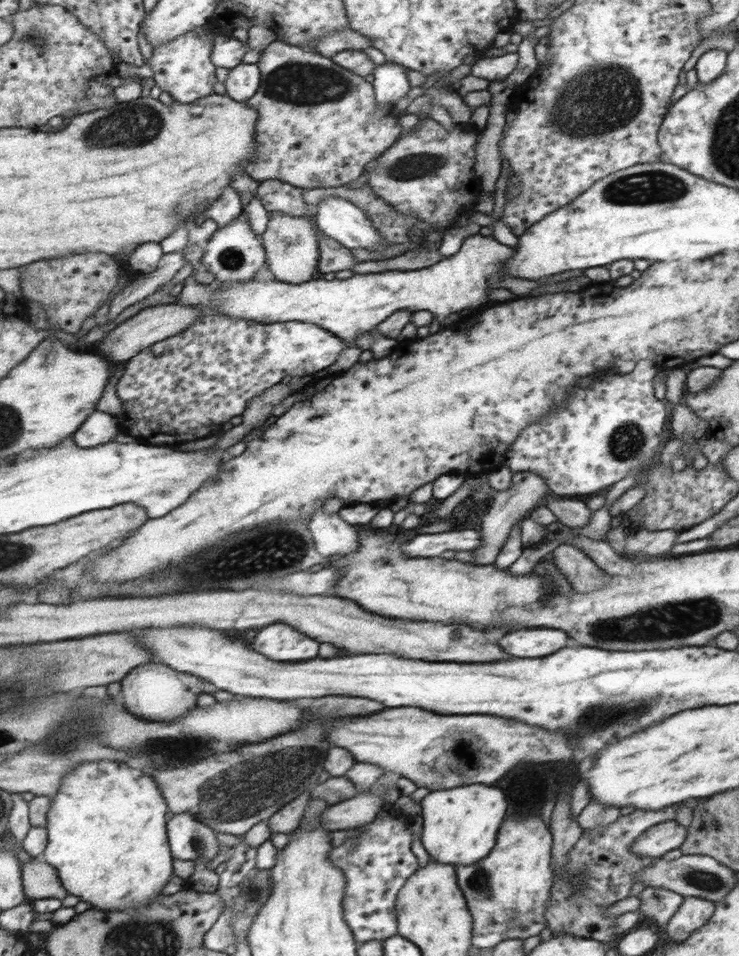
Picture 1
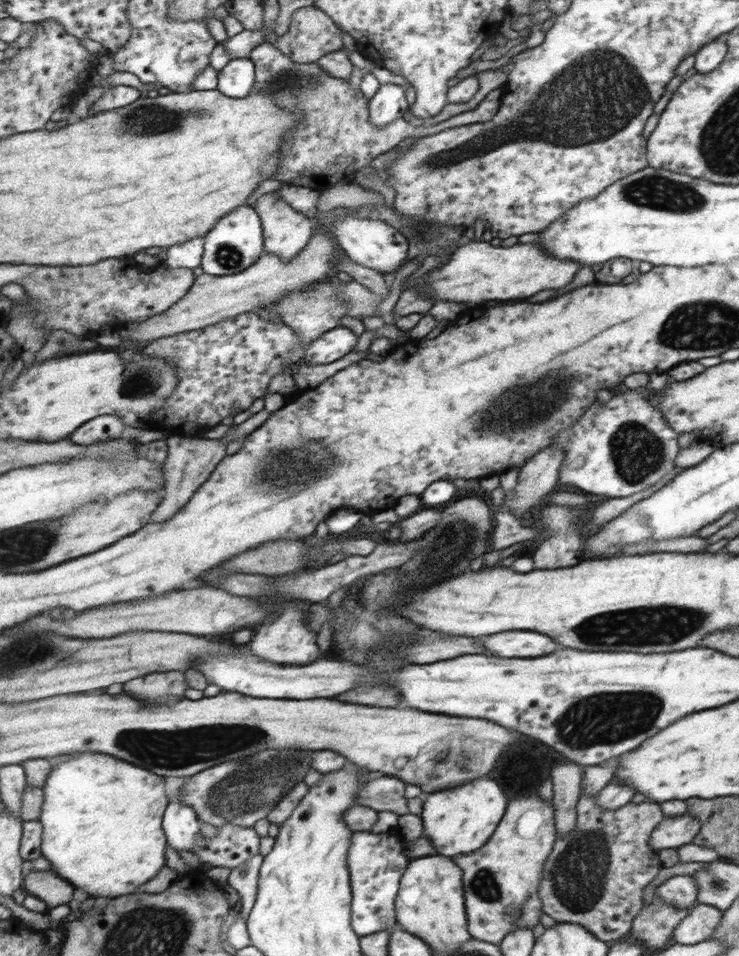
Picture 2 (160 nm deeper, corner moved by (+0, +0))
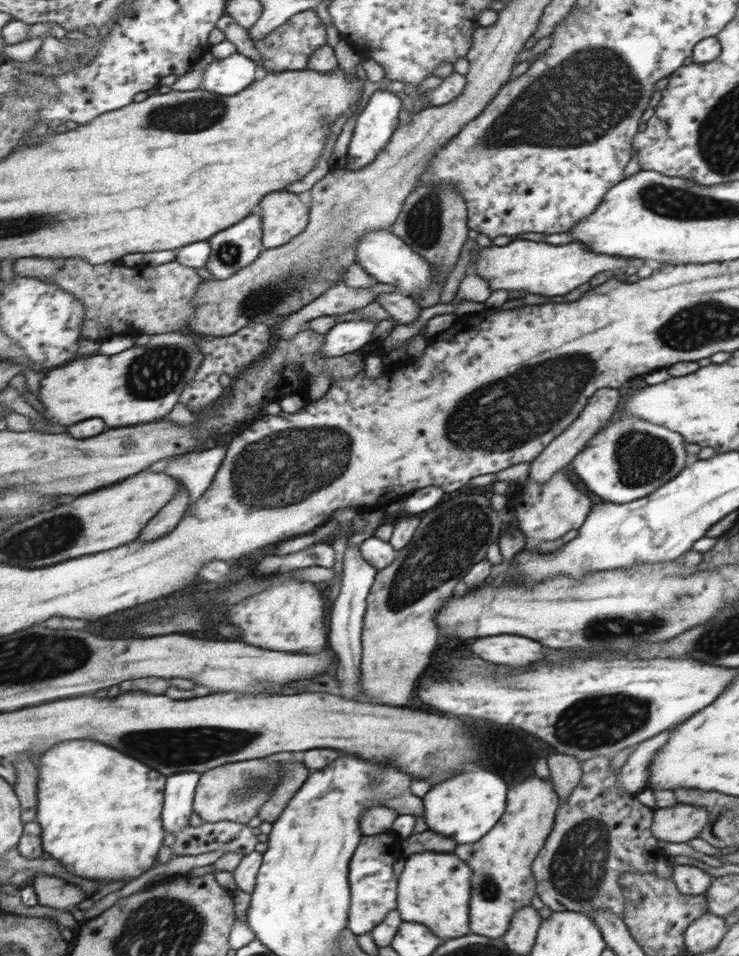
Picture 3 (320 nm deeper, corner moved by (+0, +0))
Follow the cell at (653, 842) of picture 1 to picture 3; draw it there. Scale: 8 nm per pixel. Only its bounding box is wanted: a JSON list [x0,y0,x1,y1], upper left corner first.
[651,803,711,843]

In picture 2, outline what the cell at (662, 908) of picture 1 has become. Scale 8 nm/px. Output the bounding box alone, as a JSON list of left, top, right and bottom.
[655,875,699,910]

